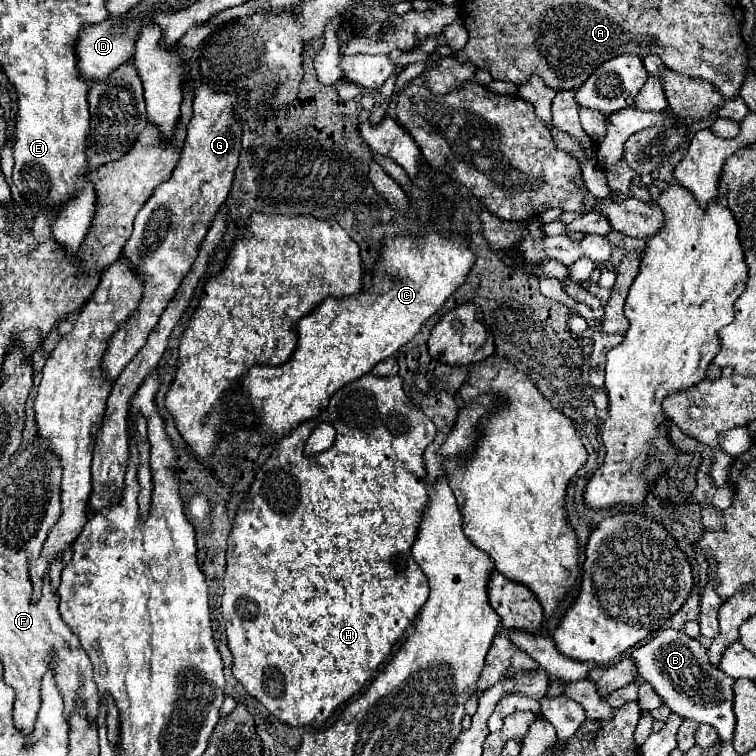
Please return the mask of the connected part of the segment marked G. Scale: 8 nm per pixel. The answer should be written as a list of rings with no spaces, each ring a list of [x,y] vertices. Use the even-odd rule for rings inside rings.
[[[208,85],[194,89],[194,115],[188,123],[186,143],[172,177],[154,189],[150,201],[140,209],[134,221],[134,231],[124,245],[124,261],[140,271],[144,279],[144,295],[122,327],[110,339],[104,355],[104,371],[114,381],[128,361],[142,349],[148,333],[154,329],[156,319],[166,309],[168,301],[180,287],[180,281],[198,257],[200,243],[204,241],[214,215],[230,193],[234,171],[242,149],[242,125],[234,113],[238,95],[216,91]]]

